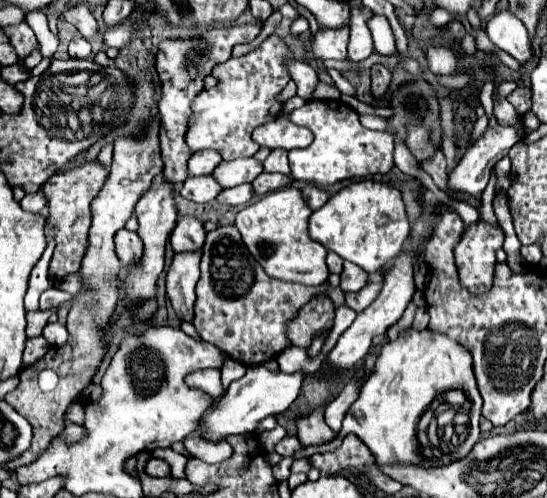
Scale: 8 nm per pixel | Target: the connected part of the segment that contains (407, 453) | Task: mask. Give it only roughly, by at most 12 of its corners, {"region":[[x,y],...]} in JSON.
{"region":[[410,327],[380,349],[344,417],[378,467],[416,463],[416,425],[450,389],[482,397],[472,357],[446,335]]}

